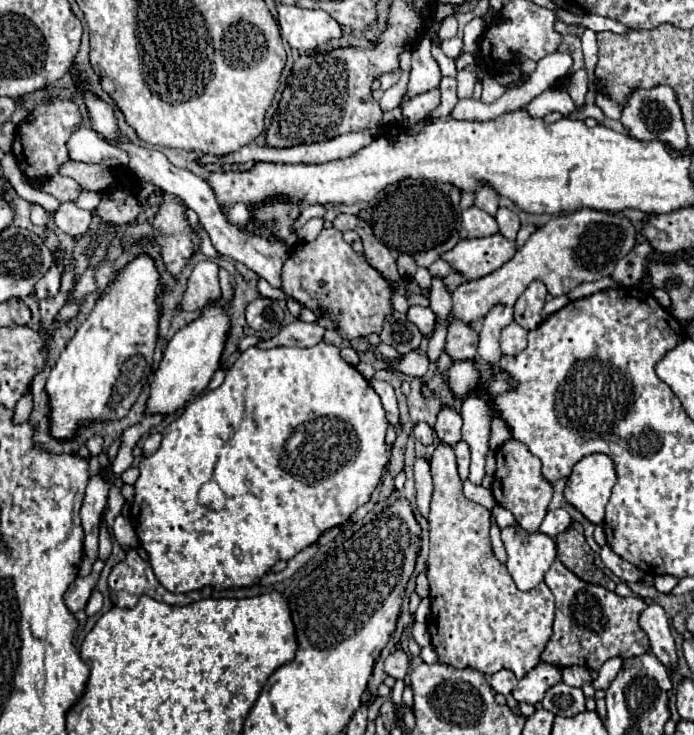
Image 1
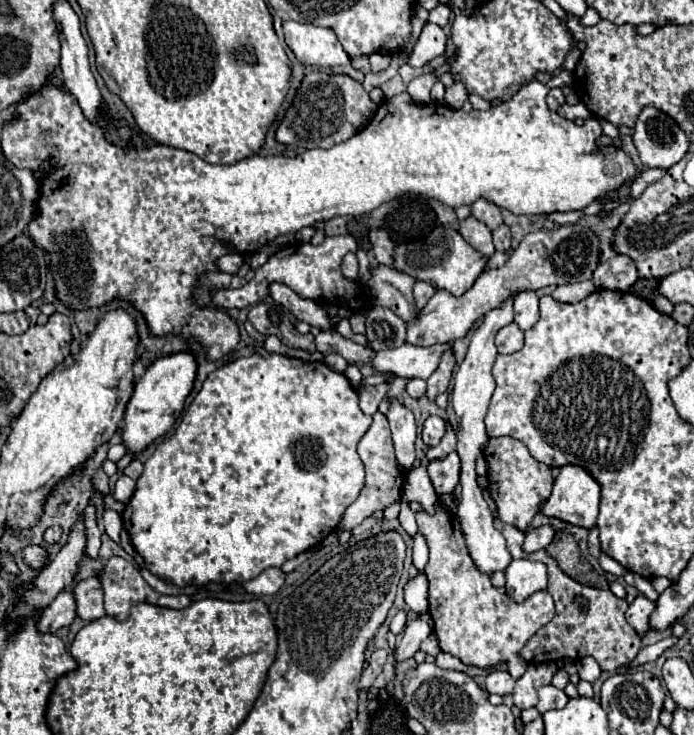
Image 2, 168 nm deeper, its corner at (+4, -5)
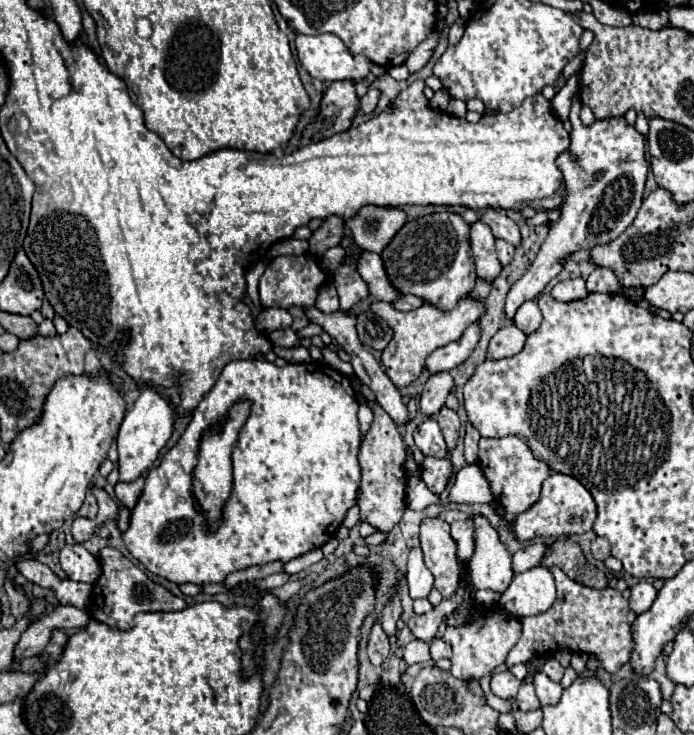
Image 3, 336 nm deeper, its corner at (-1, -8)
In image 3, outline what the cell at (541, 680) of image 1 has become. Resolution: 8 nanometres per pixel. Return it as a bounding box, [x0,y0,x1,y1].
[515,680,541,710]

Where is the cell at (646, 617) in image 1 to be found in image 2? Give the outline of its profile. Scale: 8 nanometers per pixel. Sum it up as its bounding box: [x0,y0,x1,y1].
[626,595,656,635]

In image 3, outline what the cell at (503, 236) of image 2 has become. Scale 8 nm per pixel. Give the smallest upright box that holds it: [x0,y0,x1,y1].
[497,240,513,264]

